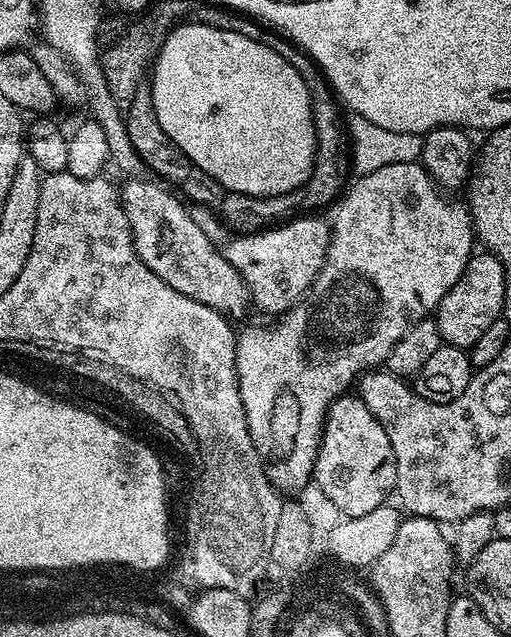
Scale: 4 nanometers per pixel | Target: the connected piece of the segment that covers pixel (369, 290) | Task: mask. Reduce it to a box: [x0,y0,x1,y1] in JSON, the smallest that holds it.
[236,163,476,490]

